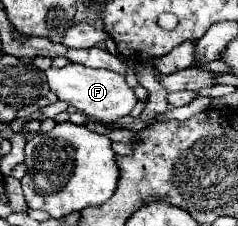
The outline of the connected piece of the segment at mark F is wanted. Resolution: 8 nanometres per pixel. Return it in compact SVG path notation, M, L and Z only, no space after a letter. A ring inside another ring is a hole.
M67 64L63 68L49 68L47 70L47 82L59 100L69 102L79 112L83 112L83 114L87 114L87 116L91 116L103 124L117 122L119 118L129 116L133 106L137 104L135 92L127 84L125 76L117 74L113 70L89 68L89 66L81 66L81 64Z

